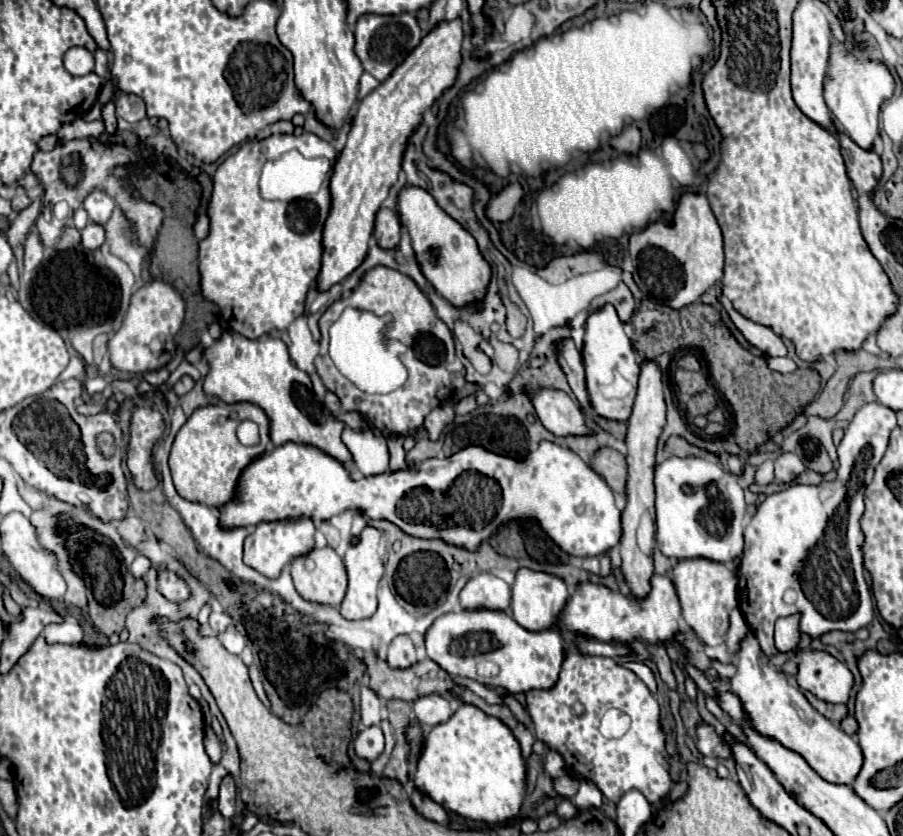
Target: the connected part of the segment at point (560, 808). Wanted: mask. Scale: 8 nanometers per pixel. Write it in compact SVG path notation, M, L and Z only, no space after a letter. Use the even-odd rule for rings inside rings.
M564 798L564 800L556 806L556 814L558 814L558 818L562 818L562 820L570 820L577 812L578 809L570 802L570 800L568 800L568 798Z

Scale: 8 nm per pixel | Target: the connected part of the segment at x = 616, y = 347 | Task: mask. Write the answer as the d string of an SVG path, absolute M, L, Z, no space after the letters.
M606 304L600 312L594 312L586 320L586 338L584 338L582 358L586 368L588 394L596 414L608 420L626 422L632 414L640 366L632 352L632 344L624 332L624 324L620 322L616 310L610 304Z

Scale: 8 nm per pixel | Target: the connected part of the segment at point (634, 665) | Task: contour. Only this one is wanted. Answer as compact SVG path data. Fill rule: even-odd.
M622 660L622 666L626 666L626 668L630 668L648 688L650 688L650 692L652 694L656 694L656 690L658 690L658 684L656 684L656 676L654 676L654 672L652 672L652 668L646 664L646 662L636 662L636 660Z

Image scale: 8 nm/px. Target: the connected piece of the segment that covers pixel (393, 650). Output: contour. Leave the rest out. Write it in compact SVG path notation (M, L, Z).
M400 634L390 642L386 662L392 668L408 668L416 662L416 650L414 650L414 644L412 644L410 636Z

